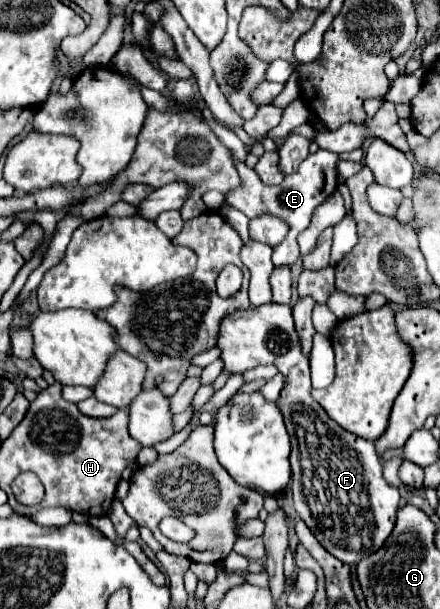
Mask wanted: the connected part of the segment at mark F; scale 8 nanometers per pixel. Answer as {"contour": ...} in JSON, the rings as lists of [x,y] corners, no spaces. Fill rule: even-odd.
{"contour":[[[265,303],[226,316],[221,321],[217,345],[223,351],[221,359],[225,361],[225,369],[231,373],[243,373],[257,365],[275,365],[285,377],[277,407],[283,413],[291,449],[299,449],[301,455],[293,459],[293,501],[295,511],[317,541],[323,545],[323,539],[335,539],[335,555],[345,555],[345,563],[349,565],[355,565],[367,553],[375,553],[395,525],[399,489],[385,481],[383,465],[373,443],[339,427],[311,397],[309,355],[303,353],[291,307]],[[323,509],[333,513],[323,515]],[[347,511],[351,511],[351,525]]]}

